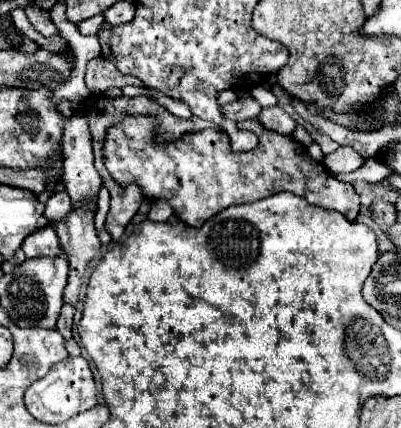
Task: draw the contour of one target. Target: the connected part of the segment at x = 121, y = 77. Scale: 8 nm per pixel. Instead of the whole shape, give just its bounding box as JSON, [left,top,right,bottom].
[86,57,146,95]

